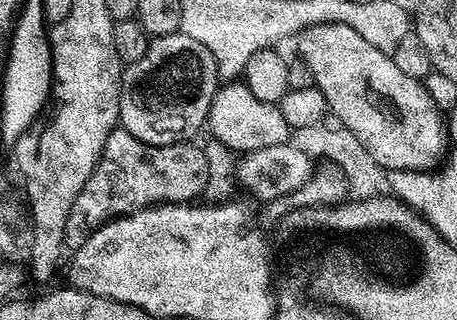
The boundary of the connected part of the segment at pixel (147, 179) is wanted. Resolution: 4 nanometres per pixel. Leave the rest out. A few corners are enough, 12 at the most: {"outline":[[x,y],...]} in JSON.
{"outline":[[112,129],[68,214],[83,244],[108,220],[193,201],[206,149]]}

